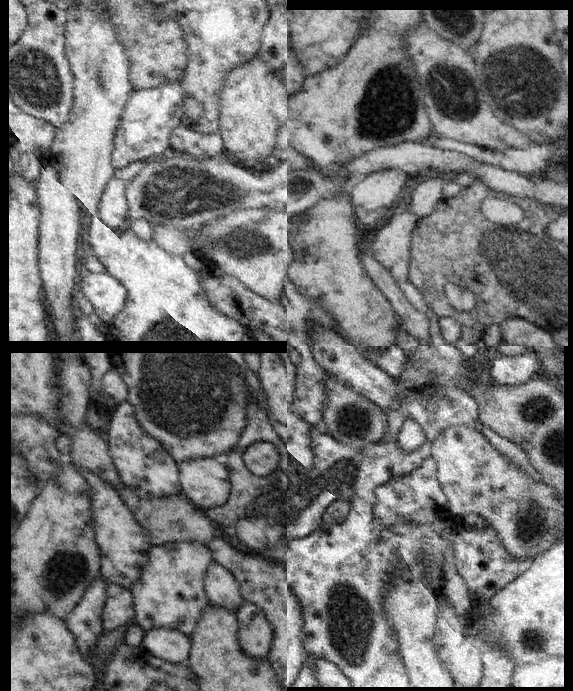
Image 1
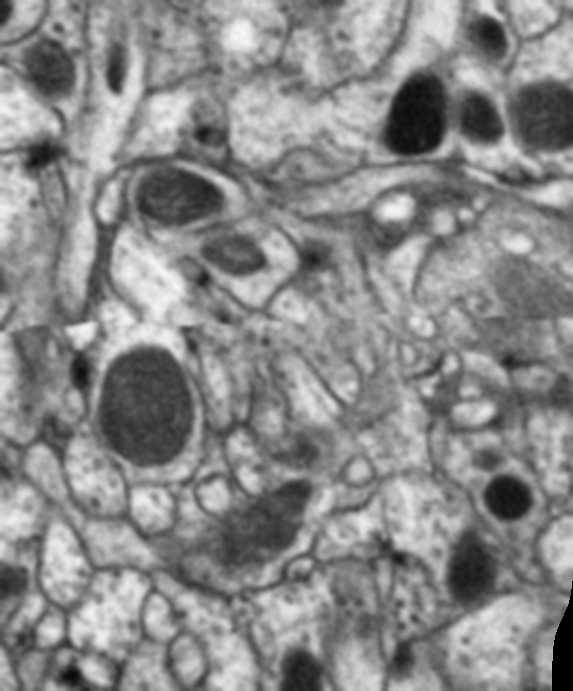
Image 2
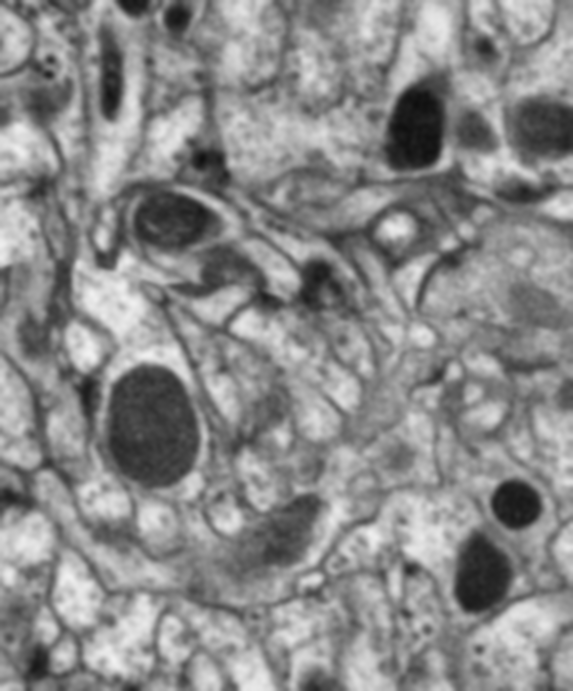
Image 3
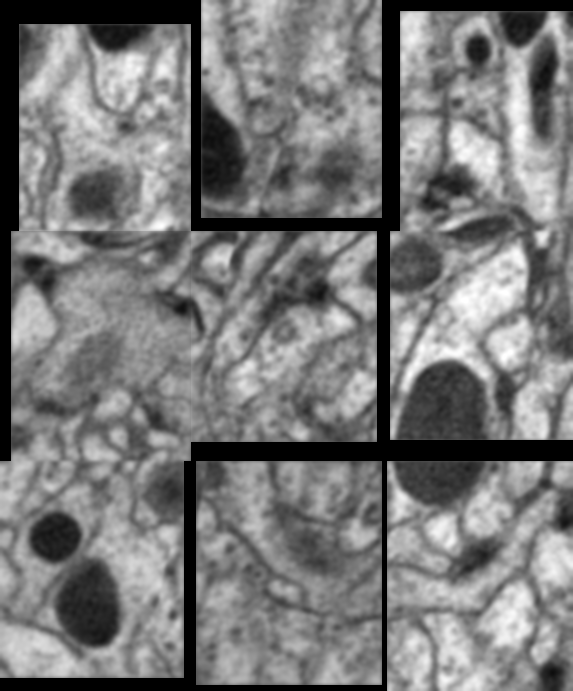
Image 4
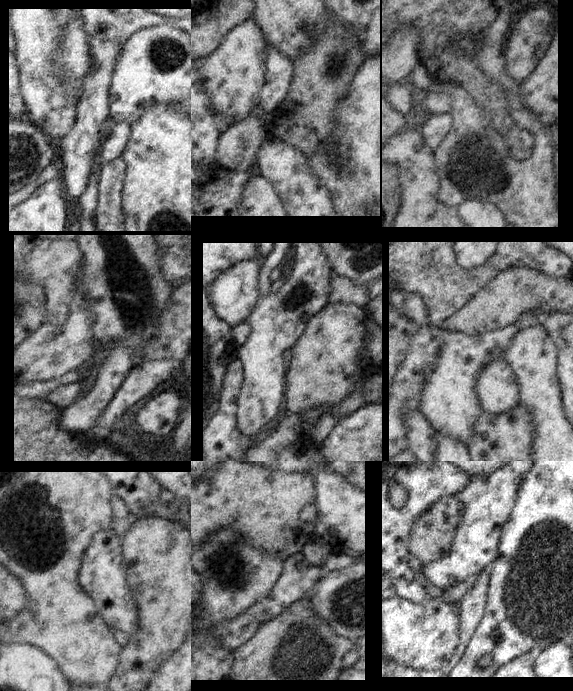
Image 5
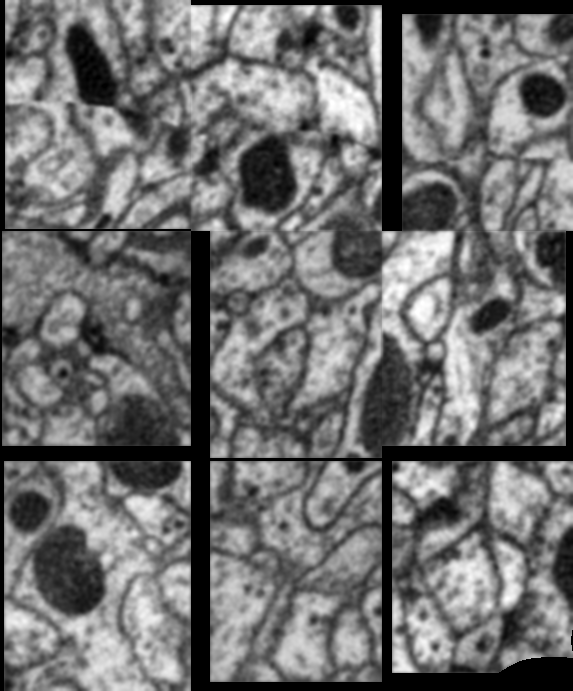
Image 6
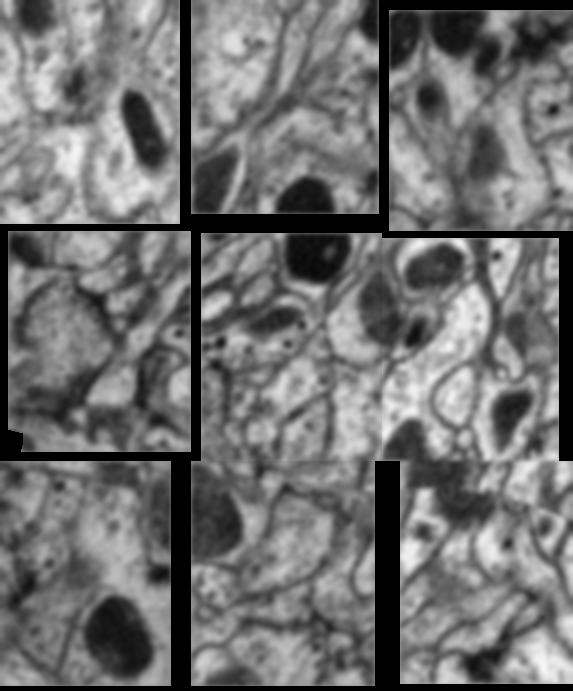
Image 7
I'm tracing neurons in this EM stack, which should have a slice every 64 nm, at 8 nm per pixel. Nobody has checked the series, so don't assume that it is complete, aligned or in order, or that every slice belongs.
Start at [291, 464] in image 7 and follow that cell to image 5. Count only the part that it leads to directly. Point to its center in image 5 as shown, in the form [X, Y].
[434, 540]

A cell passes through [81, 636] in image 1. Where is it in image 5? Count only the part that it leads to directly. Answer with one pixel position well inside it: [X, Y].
[281, 73]

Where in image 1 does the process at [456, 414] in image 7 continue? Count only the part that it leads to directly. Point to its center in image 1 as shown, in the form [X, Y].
[106, 296]

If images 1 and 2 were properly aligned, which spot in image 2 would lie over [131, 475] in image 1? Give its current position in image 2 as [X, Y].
[81, 495]

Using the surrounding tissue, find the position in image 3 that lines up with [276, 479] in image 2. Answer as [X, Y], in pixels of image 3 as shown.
[283, 495]

